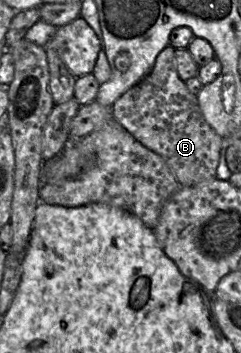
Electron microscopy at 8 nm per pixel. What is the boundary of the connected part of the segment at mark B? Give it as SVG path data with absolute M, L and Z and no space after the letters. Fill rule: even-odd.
M165 47L157 56L151 72L123 93L112 105L113 117L144 146L159 154L168 164L181 186L191 186L217 178L222 137L205 120L198 97L192 94L177 73L175 48Z

